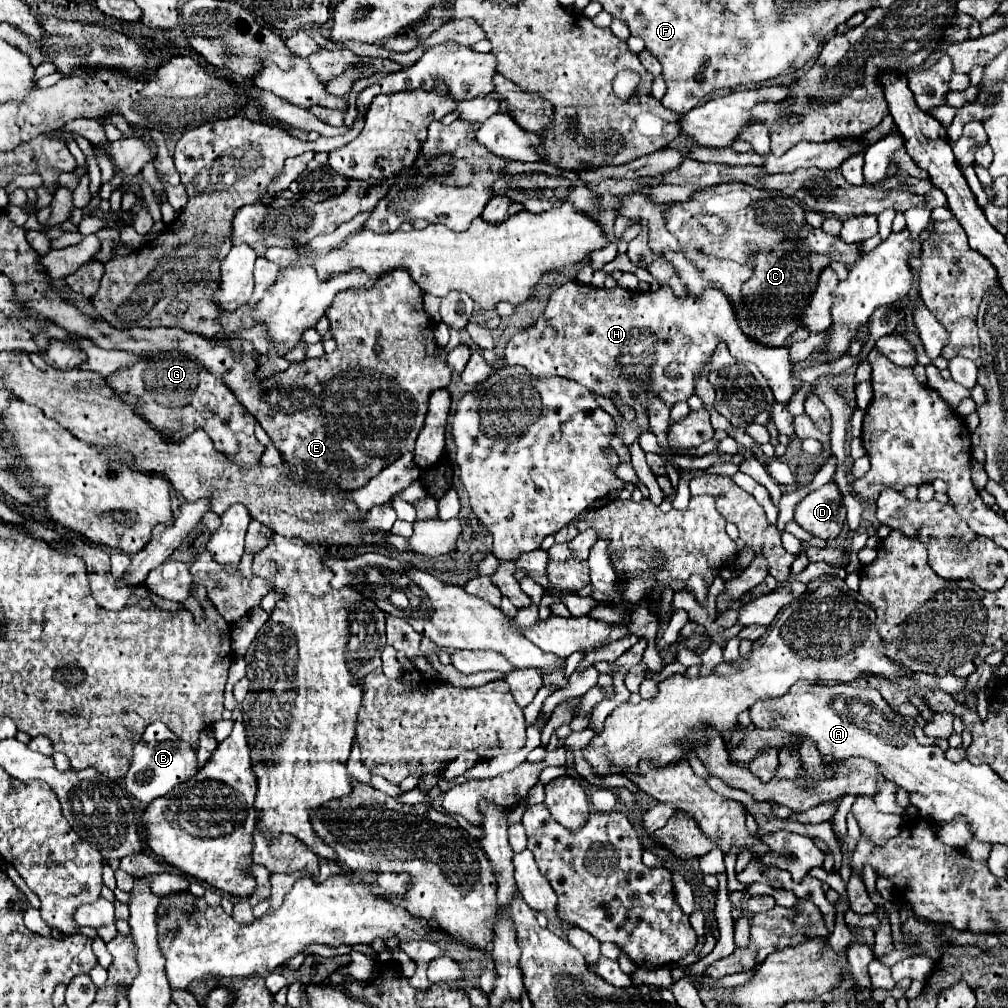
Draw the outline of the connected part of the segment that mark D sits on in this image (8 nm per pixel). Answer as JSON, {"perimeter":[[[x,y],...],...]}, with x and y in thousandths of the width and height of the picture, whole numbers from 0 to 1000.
{"perimeter":[[[822,478],[813,486],[801,490],[789,502],[787,516],[809,534],[822,536],[832,532],[838,520],[838,500],[832,482],[828,478]]]}

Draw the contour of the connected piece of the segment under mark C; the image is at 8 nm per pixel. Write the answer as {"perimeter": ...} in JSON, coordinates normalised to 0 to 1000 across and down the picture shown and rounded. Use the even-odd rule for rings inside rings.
{"perimeter":[[[713,185],[711,188],[699,188],[695,192],[689,192],[686,200],[678,200],[678,202],[670,200],[666,204],[666,208],[660,212],[660,220],[662,220],[662,228],[672,234],[672,238],[678,246],[689,244],[697,252],[705,252],[711,256],[721,256],[721,258],[729,258],[729,260],[739,262],[743,258],[743,244],[741,242],[749,240],[751,244],[755,244],[755,252],[751,252],[751,256],[749,256],[747,276],[743,280],[739,280],[739,284],[737,284],[739,300],[729,306],[729,313],[731,313],[735,327],[745,337],[755,339],[759,343],[777,343],[779,337],[787,329],[793,327],[791,317],[795,315],[795,312],[803,300],[805,288],[811,282],[814,266],[818,266],[826,258],[846,262],[854,256],[854,244],[852,242],[840,242],[832,234],[824,234],[824,232],[818,232],[814,226],[803,224],[799,218],[797,206],[787,196],[763,194],[761,188],[751,188],[747,185]],[[691,212],[707,212],[707,214],[717,216],[721,220],[721,232],[719,234],[703,232],[691,220],[691,216],[689,216]]]}

